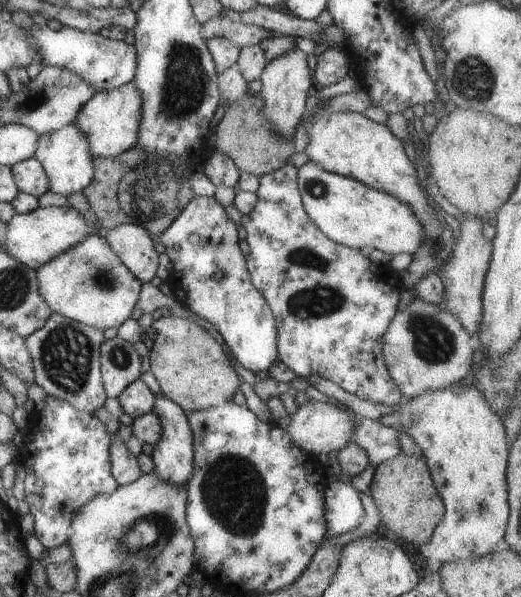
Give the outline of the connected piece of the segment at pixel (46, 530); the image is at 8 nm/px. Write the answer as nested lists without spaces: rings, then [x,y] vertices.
[[[47,395],[45,407],[32,416],[26,427],[27,431],[33,435],[33,439],[18,450],[18,461],[26,471],[24,500],[27,501],[31,515],[34,517],[35,537],[45,549],[55,549],[59,545],[66,544],[69,537],[73,535],[71,520],[74,518],[75,511],[81,509],[87,501],[95,499],[97,495],[103,495],[103,493],[109,495],[119,487],[111,473],[111,434],[94,414],[77,411],[71,403],[59,401],[51,395]]]

